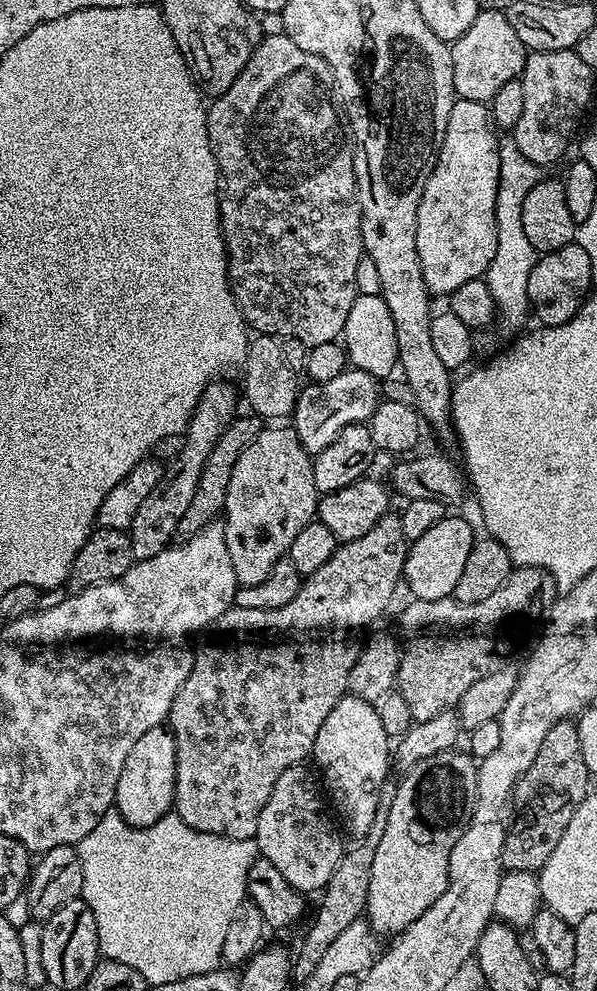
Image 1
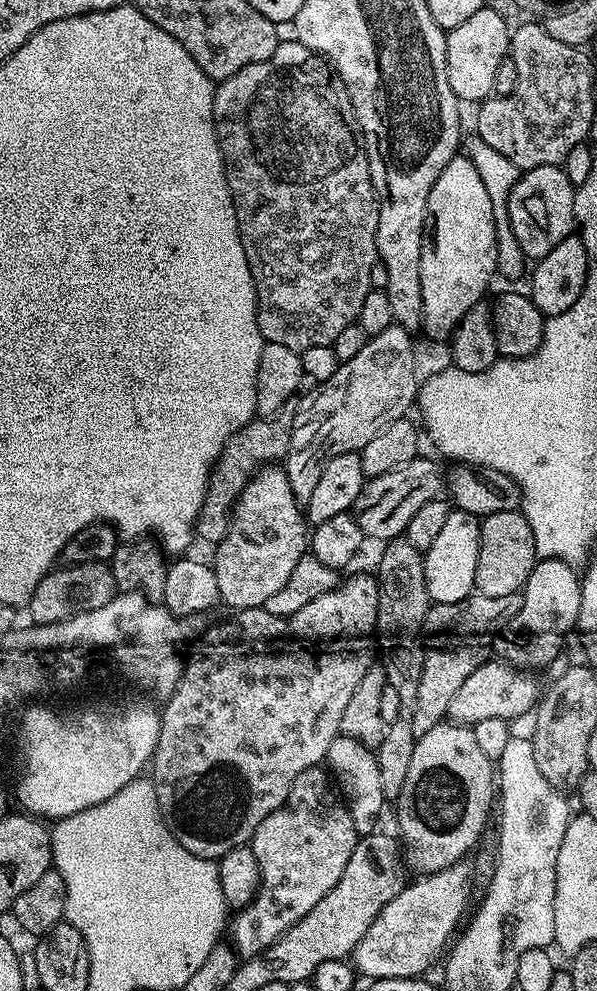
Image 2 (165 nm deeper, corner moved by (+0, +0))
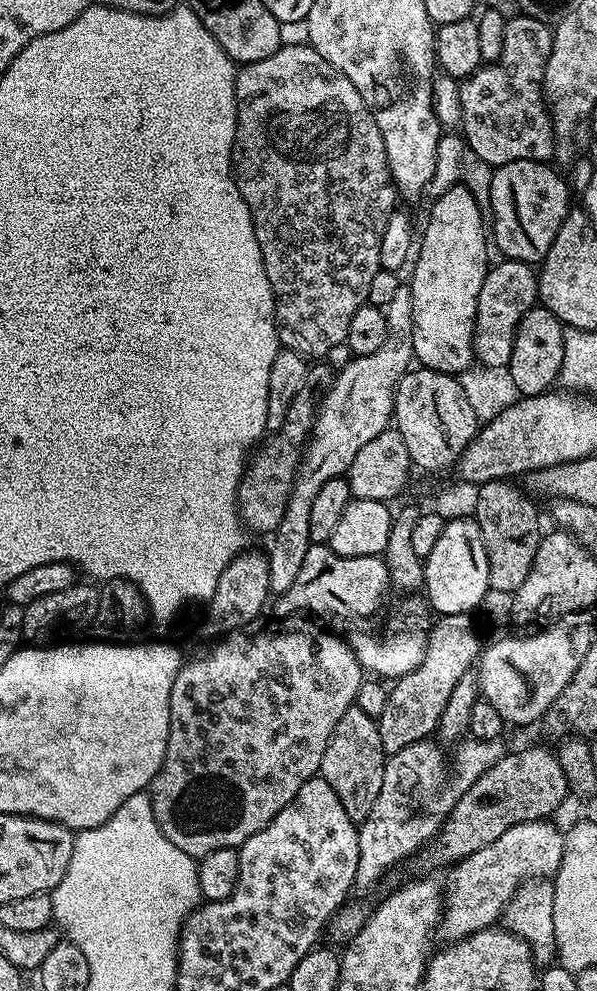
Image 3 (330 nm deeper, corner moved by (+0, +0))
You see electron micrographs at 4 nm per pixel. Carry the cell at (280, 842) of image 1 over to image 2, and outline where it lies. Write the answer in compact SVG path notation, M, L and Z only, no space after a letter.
M320 766L302 770L284 805L267 816L251 838L260 887L254 899L230 920L230 944L237 957L262 954L290 926L306 918L338 886L357 839L348 806L338 795L329 773Z

